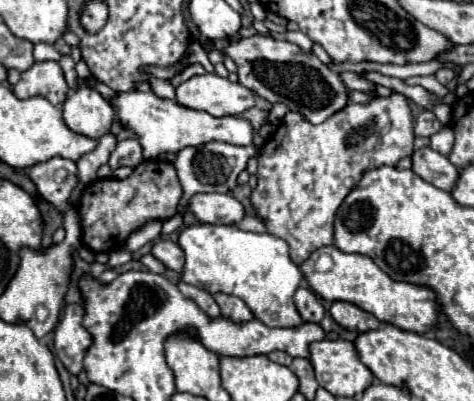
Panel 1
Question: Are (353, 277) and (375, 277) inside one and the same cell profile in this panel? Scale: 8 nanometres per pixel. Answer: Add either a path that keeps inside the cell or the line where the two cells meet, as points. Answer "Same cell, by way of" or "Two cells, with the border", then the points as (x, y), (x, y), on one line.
Same cell, by way of (360, 270), (374, 270)

